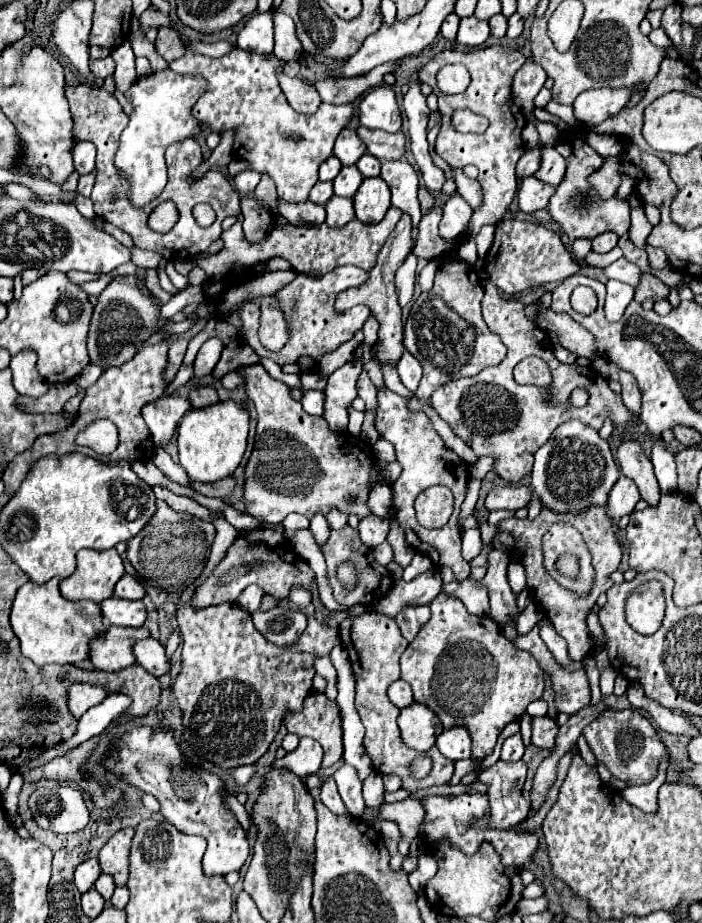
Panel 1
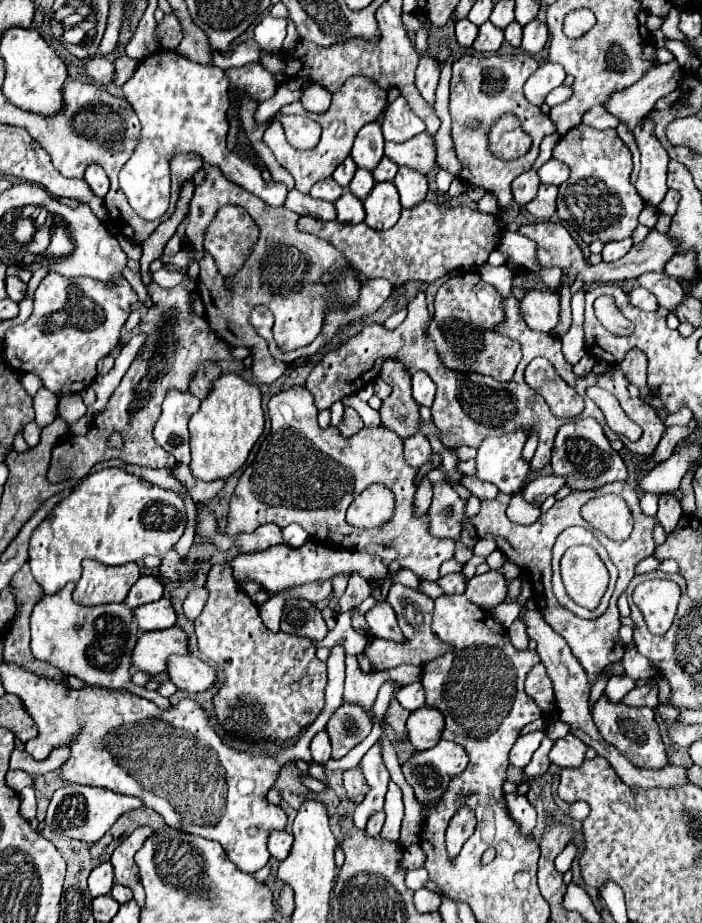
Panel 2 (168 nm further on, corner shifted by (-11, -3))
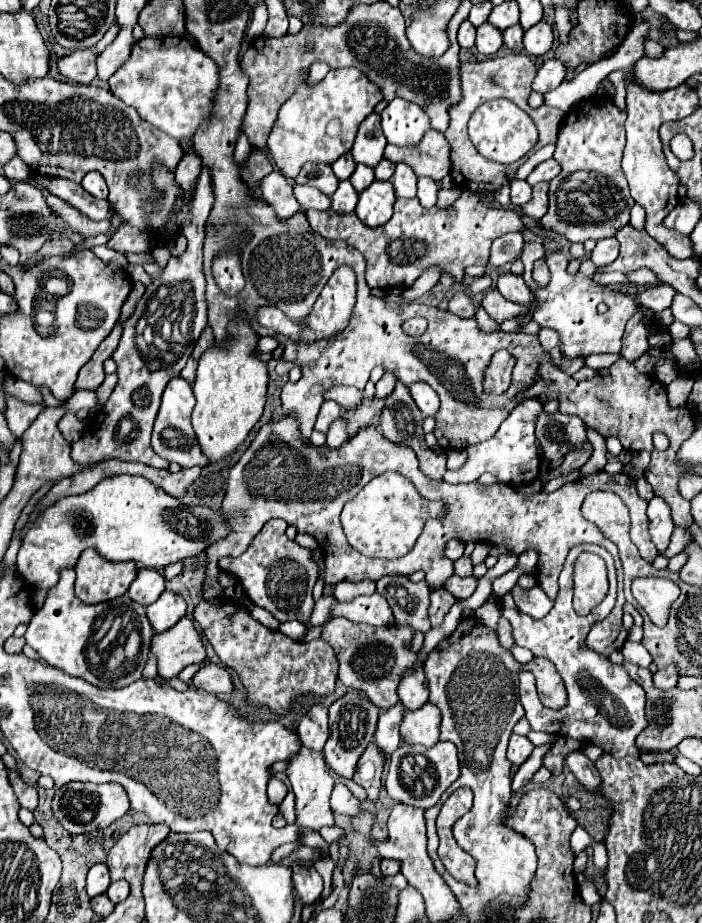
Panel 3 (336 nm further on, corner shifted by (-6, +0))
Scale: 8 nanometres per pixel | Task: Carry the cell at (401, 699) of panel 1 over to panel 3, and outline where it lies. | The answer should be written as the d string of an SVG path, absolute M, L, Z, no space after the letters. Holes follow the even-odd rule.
M417 670L415 674L403 678L397 688L397 696L399 696L399 702L403 704L405 710L415 710L415 708L423 706L429 698L427 680L423 676L423 670Z

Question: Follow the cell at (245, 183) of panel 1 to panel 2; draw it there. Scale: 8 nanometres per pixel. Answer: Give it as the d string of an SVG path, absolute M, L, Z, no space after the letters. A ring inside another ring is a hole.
M160 49L138 63L134 75L122 85L122 93L142 123L142 137L132 159L120 171L120 187L140 217L154 221L166 213L170 199L170 157L190 151L198 153L206 163L218 165L230 181L254 193L264 203L284 207L286 185L264 181L258 163L250 155L242 151L228 153L226 149L230 83L222 69L204 67L182 59L176 51Z

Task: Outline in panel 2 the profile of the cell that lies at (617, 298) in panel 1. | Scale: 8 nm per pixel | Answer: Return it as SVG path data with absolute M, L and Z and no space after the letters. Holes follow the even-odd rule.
M636 287L632 293L630 293L630 303L642 311L656 311L658 309L658 303L656 303L656 297L646 291L644 287Z

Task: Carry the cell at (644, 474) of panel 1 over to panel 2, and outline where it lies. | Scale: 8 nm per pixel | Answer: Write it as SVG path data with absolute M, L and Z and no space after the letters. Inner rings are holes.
M662 495L660 503L658 503L656 517L658 517L658 521L660 521L660 525L664 527L666 533L672 533L676 529L680 515L682 515L682 507L680 507L678 499L672 497L672 495Z

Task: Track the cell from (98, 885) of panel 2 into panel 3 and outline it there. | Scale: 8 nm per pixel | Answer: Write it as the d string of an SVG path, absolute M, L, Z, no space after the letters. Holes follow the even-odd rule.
M95 864L91 866L89 874L87 874L87 894L93 898L93 896L99 896L99 894L105 894L107 888L111 884L111 878L109 878L109 868L107 864Z

